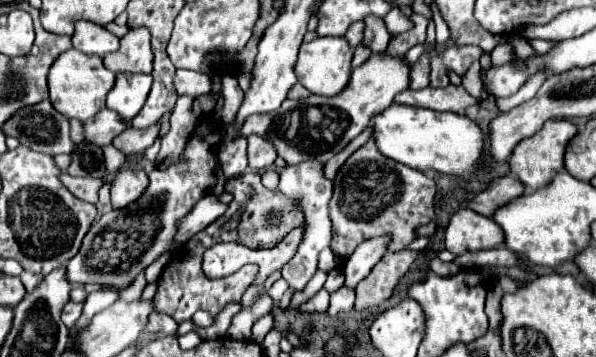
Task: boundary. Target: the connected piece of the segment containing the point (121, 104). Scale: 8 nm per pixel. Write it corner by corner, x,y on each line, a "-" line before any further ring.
142,73
116,75
116,85
108,93
106,107
120,113
126,121
132,121
132,117
146,103
150,87
152,87
152,75

